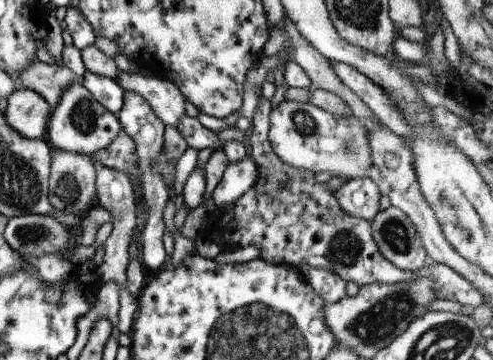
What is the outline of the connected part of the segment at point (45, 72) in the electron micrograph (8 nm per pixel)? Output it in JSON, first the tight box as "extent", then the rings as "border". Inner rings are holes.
{"extent":[19,59,84,109],"border":[[[34,59],[27,69],[24,69],[20,73],[19,86],[25,89],[31,89],[35,93],[39,93],[40,97],[43,97],[47,104],[53,109],[59,104],[63,92],[69,88],[71,83],[82,83],[84,77],[76,75],[72,70],[67,68],[65,64],[48,64],[41,62],[38,59]]]}

